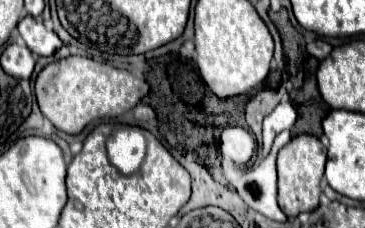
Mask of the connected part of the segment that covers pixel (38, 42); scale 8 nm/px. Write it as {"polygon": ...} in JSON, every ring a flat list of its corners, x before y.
{"polygon":[[25,16,23,20,19,20,17,30,19,30,21,38,25,40,27,48,37,56,53,56,63,46,59,36,55,32,47,30,43,26,43,22,33,20,33,16]]}

